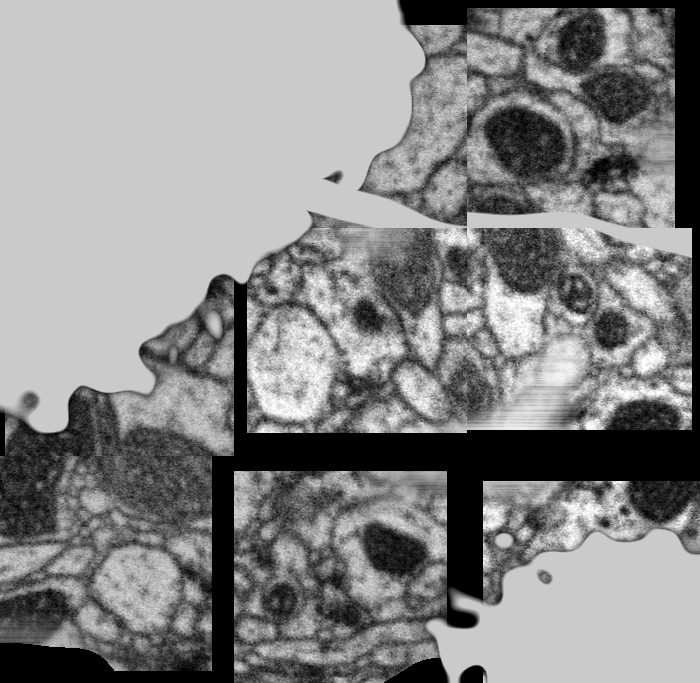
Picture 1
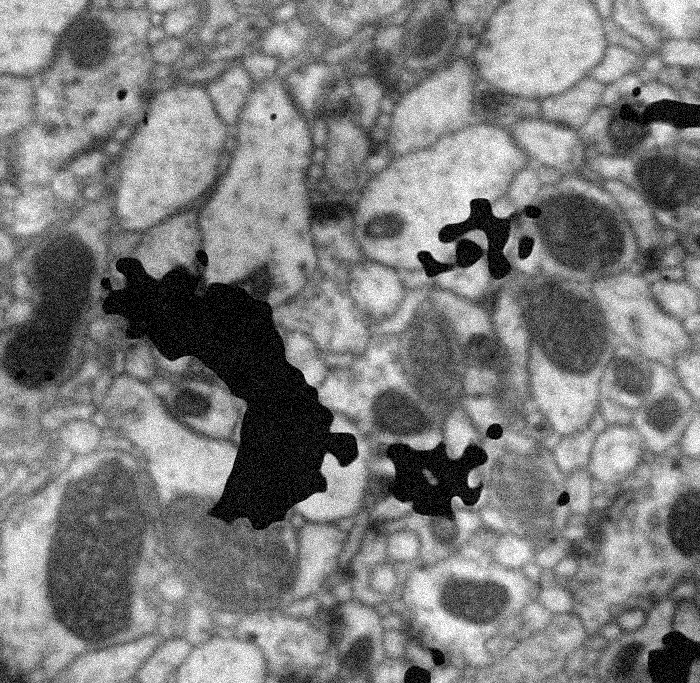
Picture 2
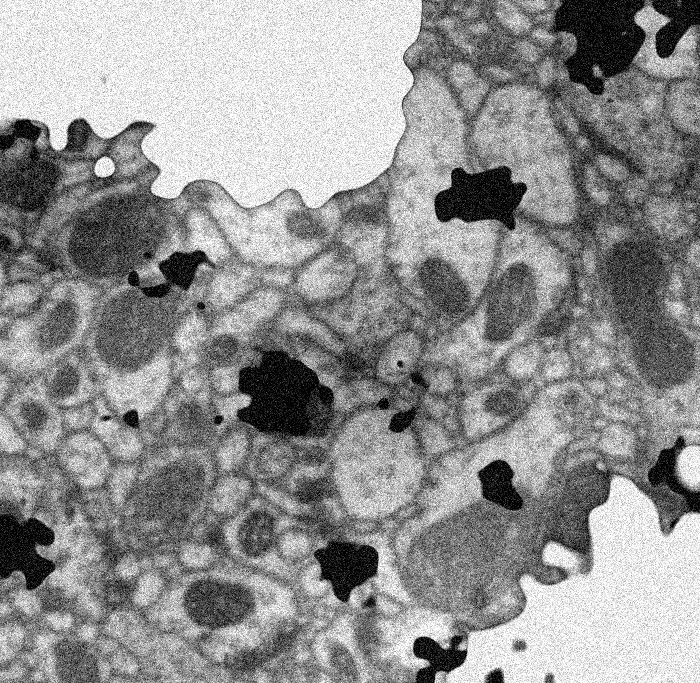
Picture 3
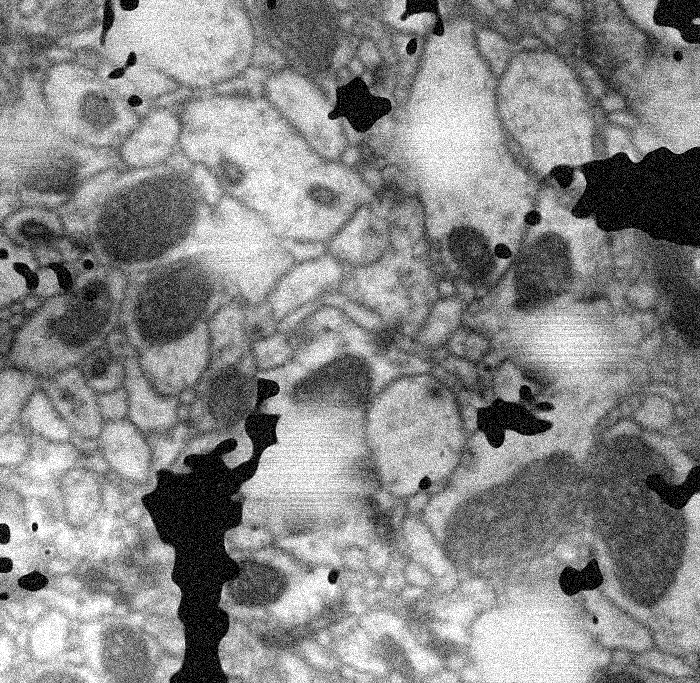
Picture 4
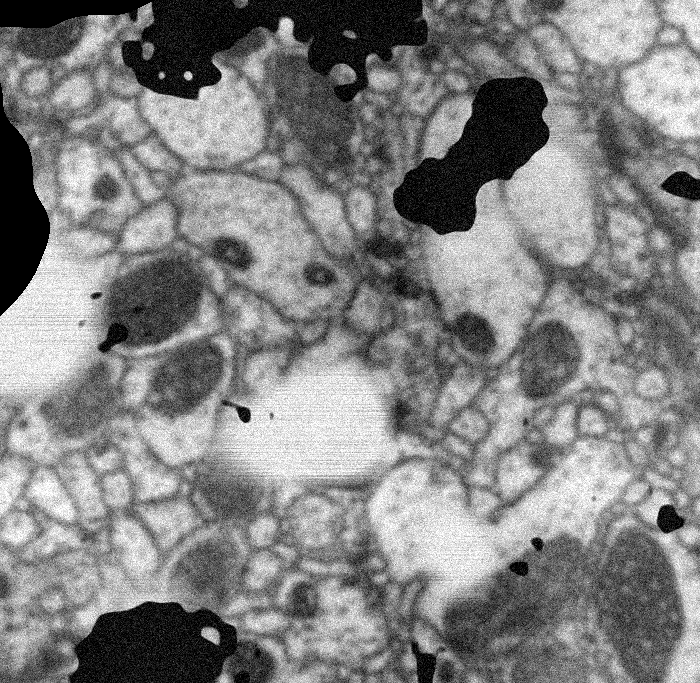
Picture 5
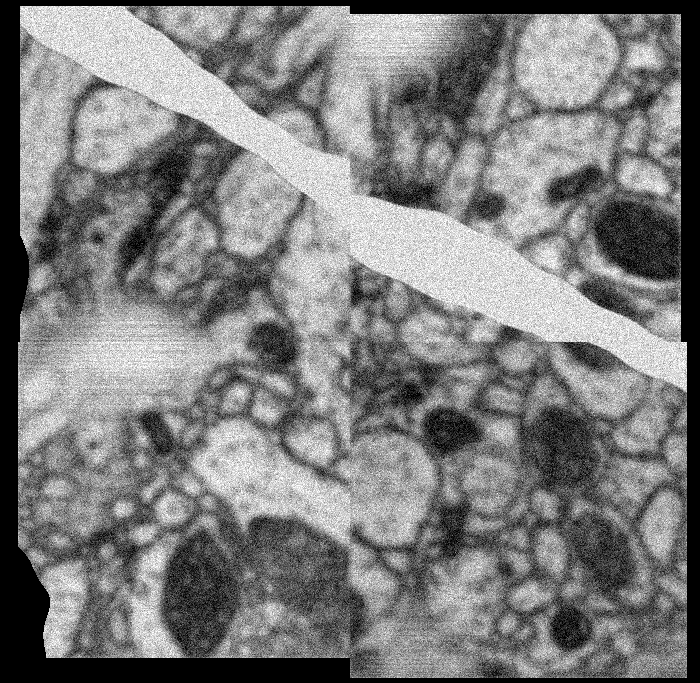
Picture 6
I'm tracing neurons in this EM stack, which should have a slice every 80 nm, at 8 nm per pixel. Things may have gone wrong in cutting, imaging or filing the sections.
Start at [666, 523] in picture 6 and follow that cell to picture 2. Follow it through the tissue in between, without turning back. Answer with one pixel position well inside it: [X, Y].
[618, 449]

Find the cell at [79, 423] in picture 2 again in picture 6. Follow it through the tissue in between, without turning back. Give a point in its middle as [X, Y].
[170, 509]

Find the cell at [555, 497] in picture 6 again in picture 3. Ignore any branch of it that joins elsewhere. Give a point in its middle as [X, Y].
[232, 453]

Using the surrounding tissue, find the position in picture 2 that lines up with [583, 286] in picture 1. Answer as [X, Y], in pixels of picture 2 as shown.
[633, 364]

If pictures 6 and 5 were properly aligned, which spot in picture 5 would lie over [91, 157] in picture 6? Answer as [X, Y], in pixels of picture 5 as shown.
[696, 124]

